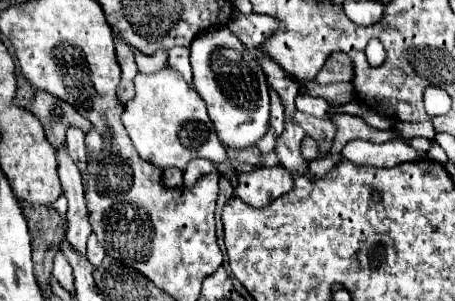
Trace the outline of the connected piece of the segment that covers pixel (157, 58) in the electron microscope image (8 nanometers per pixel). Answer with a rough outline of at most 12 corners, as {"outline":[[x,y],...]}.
{"outline":[[133,50],[137,70],[141,74],[155,74],[165,66],[167,52],[155,56]]}

